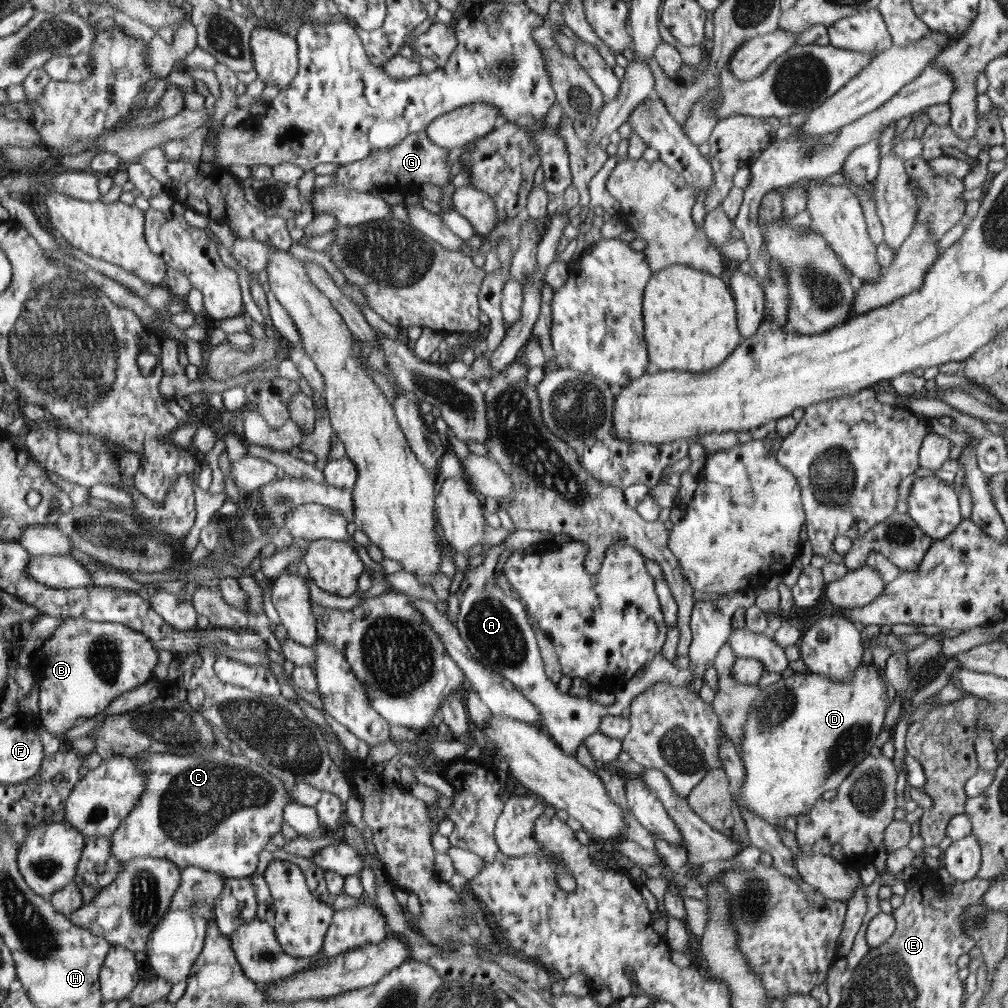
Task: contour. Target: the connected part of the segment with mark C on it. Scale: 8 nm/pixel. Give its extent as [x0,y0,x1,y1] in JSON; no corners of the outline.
[111,744,290,878]

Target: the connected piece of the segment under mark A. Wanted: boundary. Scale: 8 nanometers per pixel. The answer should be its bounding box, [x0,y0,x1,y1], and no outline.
[456,529,694,757]

